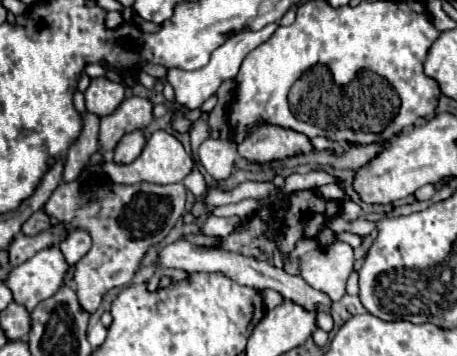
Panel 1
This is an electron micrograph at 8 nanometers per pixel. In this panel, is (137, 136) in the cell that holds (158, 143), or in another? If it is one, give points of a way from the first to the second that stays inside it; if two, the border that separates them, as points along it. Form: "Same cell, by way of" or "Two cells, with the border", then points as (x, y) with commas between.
Two cells, with the border (111, 157), (116, 163), (132, 163), (132, 161), (134, 161), (134, 159), (137, 159), (140, 156), (140, 153), (144, 150), (147, 140)

